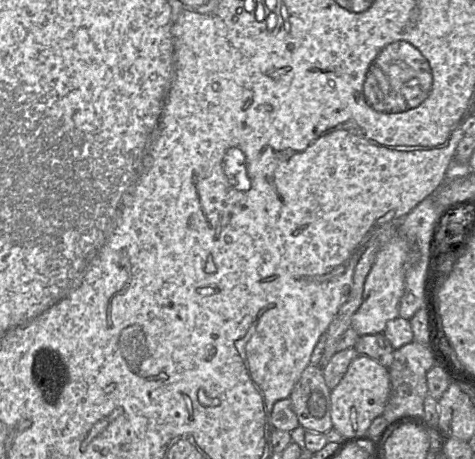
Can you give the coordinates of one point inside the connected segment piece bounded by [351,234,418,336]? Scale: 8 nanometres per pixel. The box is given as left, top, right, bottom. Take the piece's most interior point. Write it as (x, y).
(384, 286)

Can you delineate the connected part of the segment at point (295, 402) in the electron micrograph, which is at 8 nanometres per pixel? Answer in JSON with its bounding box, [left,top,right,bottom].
[289,364,333,434]

